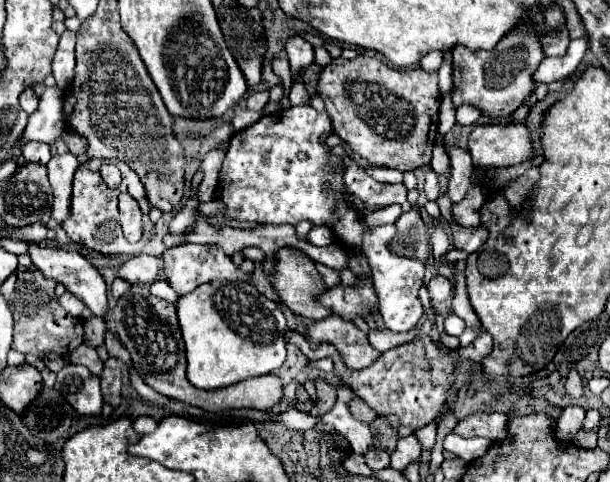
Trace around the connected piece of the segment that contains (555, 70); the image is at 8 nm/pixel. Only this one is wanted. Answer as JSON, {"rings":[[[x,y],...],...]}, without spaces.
{"rings":[[[582,36],[578,40],[572,40],[566,54],[560,58],[544,58],[540,68],[536,70],[534,78],[538,84],[550,84],[556,80],[562,80],[570,74],[574,74],[586,54],[588,48],[588,36]]]}

